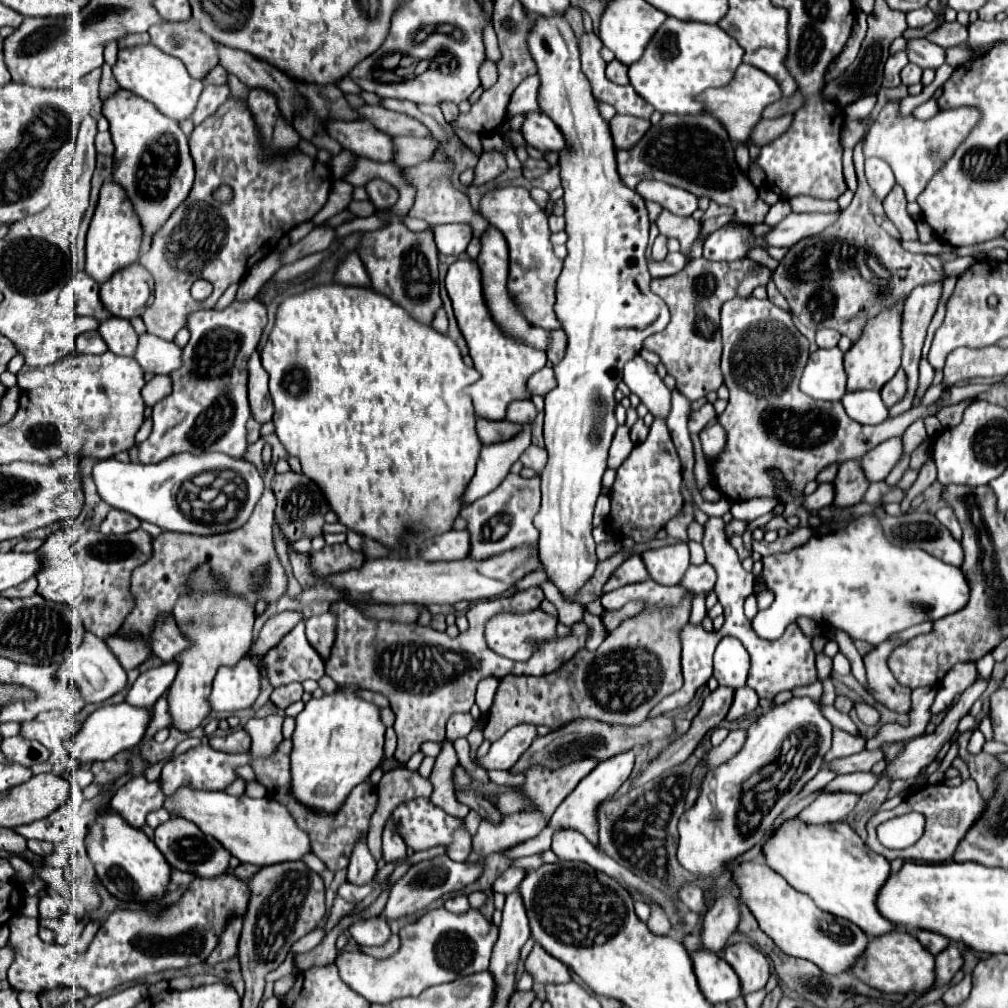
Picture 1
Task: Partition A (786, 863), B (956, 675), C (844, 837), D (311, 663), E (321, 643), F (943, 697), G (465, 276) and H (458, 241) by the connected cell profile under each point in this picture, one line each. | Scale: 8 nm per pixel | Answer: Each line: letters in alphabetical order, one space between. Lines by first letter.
A C
B F
D
E
G
H

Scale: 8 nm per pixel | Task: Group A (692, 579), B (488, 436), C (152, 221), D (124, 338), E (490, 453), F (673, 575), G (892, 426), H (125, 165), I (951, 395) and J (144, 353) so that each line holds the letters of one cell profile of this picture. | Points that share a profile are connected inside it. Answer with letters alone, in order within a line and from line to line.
A
B
C H
D
E
F
G I
J

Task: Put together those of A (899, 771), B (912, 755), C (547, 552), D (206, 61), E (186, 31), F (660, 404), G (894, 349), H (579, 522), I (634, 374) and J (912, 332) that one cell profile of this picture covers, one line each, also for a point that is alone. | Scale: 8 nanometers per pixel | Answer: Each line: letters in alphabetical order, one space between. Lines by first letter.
A B
C H
D E
F I
G
J

